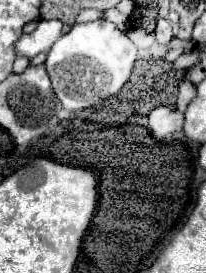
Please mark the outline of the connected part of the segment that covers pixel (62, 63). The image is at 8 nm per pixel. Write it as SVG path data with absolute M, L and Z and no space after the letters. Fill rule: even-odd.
M95 20L87 24L75 24L67 34L57 39L53 48L49 50L45 66L53 82L53 90L57 98L61 100L63 108L71 112L79 112L79 110L95 106L97 102L113 94L119 94L125 82L131 78L131 70L136 60L137 48L131 44L127 31L119 30L109 20ZM81 58L93 58L93 60L87 60L89 70L81 66Z

